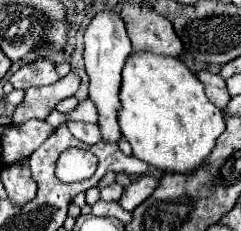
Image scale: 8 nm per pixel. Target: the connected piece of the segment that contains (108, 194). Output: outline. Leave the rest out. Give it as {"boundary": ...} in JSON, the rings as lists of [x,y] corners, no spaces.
{"boundary":[[[112,183],[112,185],[104,187],[104,189],[100,189],[100,199],[102,201],[118,201],[122,191],[124,191],[124,187],[120,183]]]}

